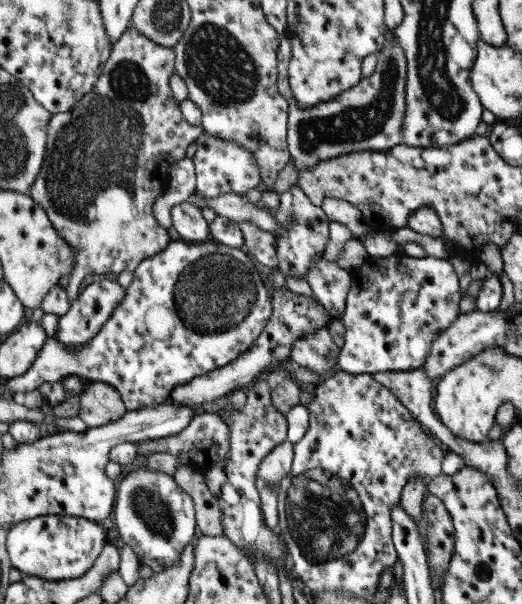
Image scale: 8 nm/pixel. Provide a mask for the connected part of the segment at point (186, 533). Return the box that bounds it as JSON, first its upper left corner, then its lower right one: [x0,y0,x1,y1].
[111,467,197,573]

